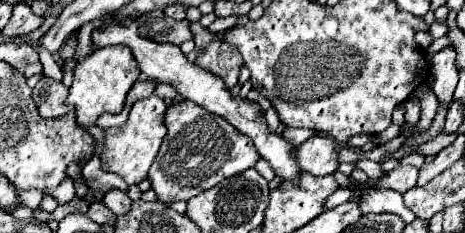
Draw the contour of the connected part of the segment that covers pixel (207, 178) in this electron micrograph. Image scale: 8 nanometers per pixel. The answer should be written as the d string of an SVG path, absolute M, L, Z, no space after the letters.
M179 100L177 104L171 104L165 112L165 126L169 132L149 170L151 186L165 204L173 200L189 200L221 180L253 168L259 160L259 152L251 138L239 134L227 120L203 110L195 102Z

